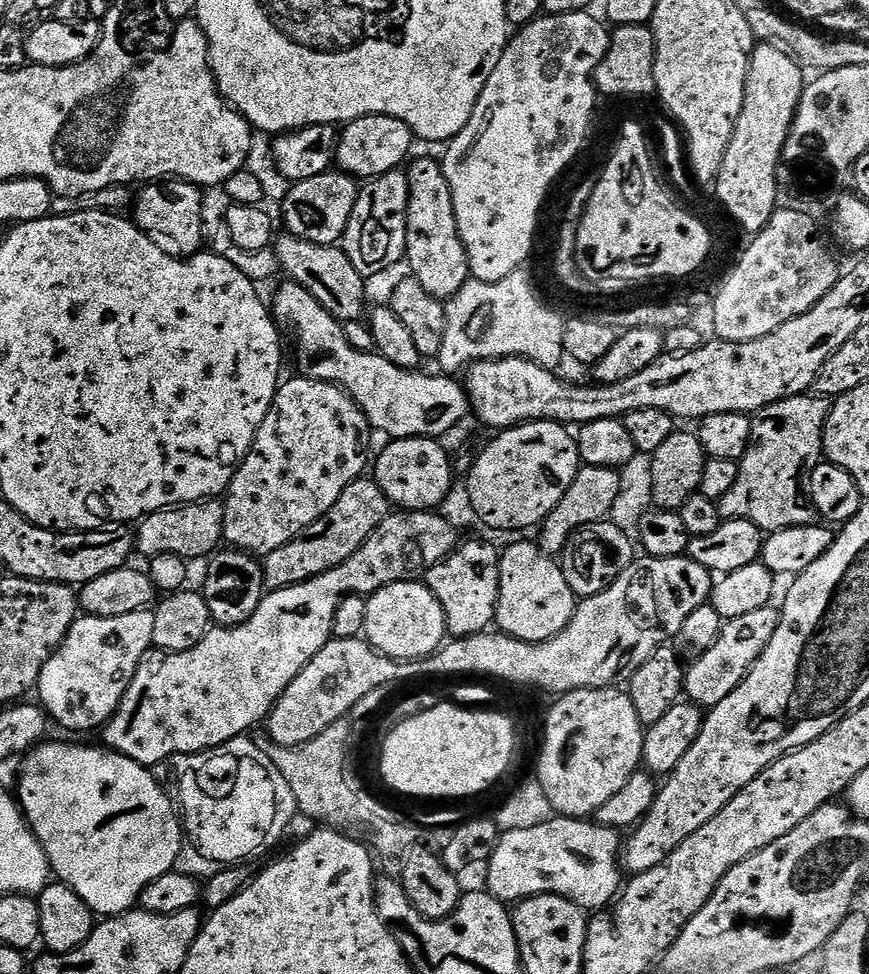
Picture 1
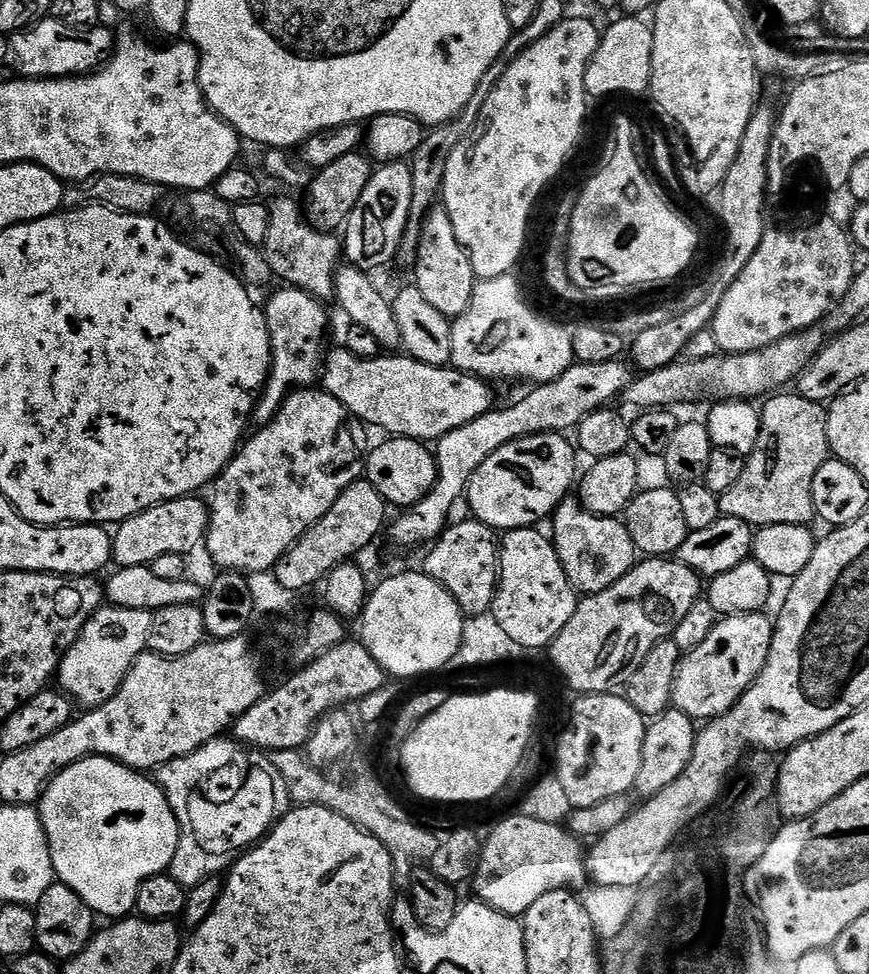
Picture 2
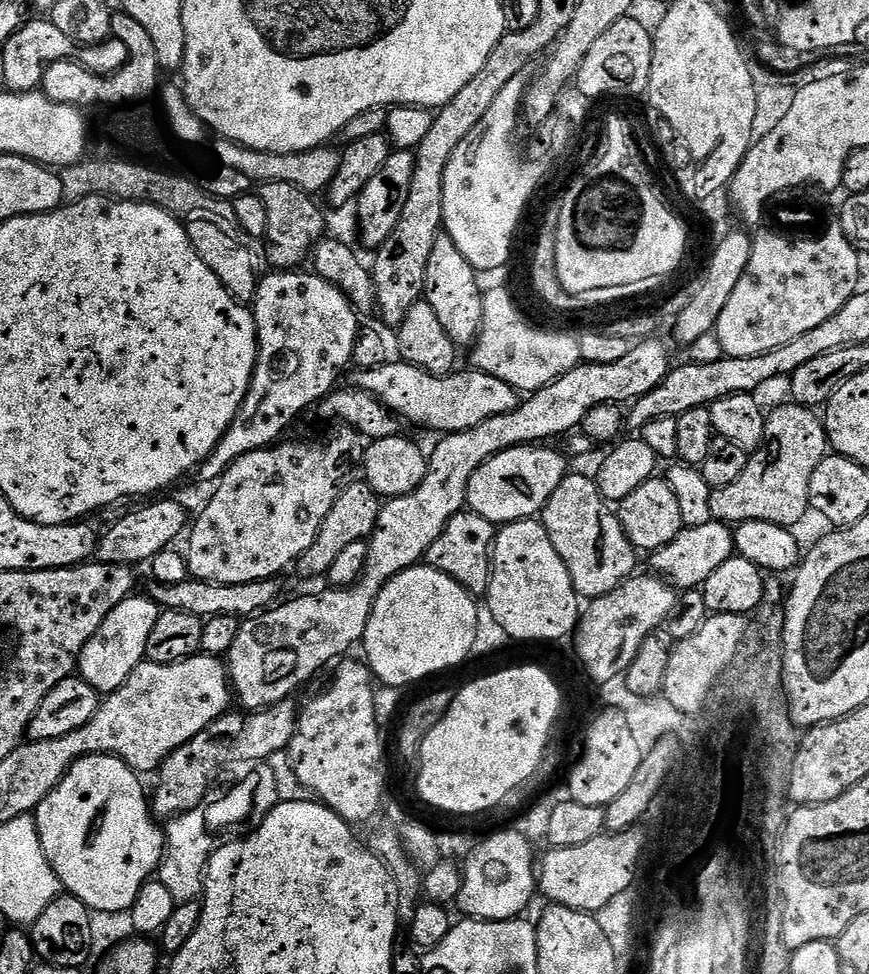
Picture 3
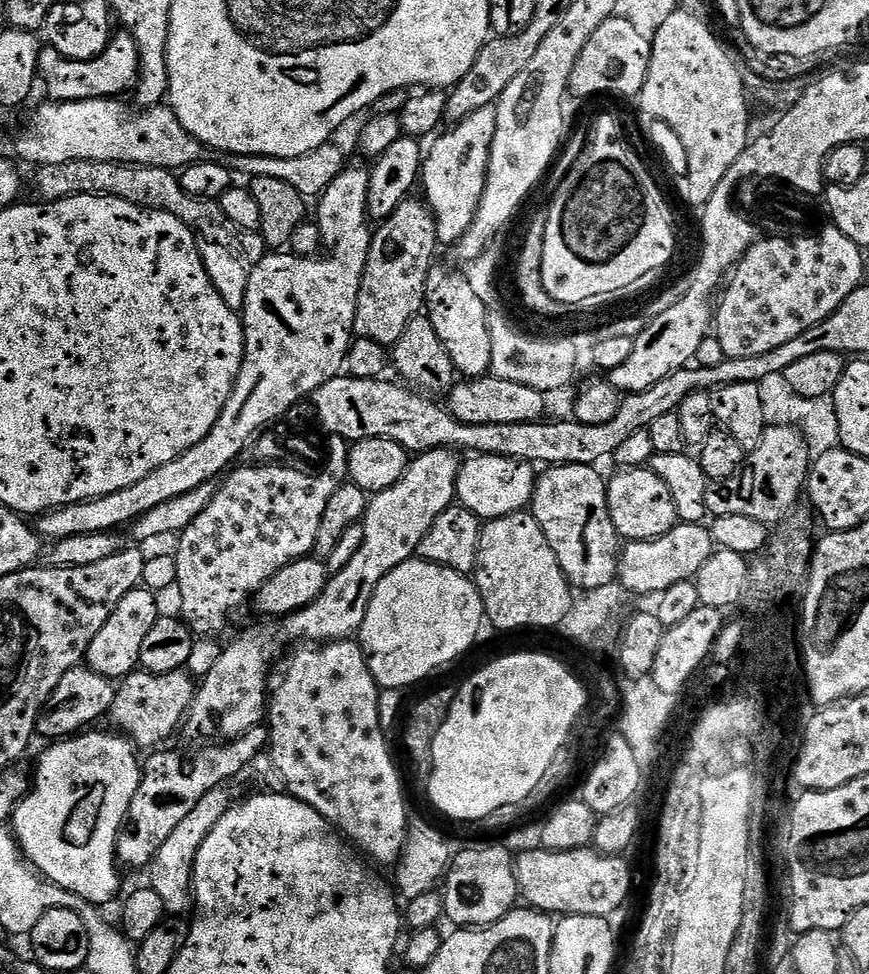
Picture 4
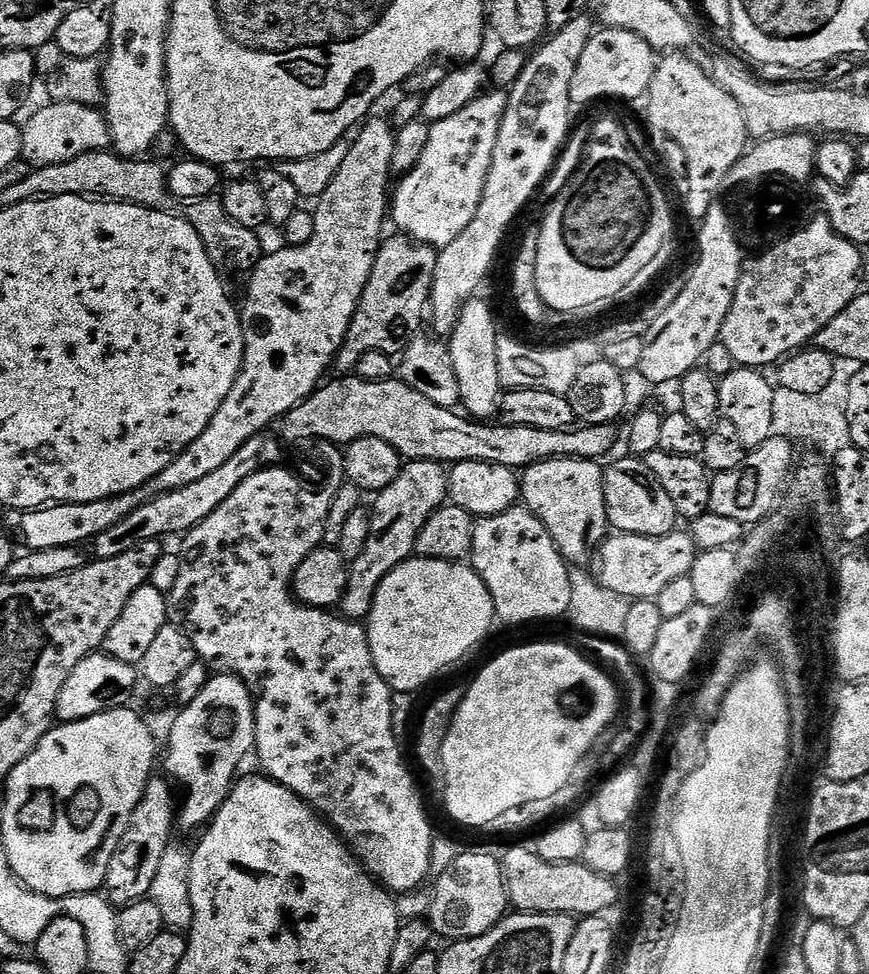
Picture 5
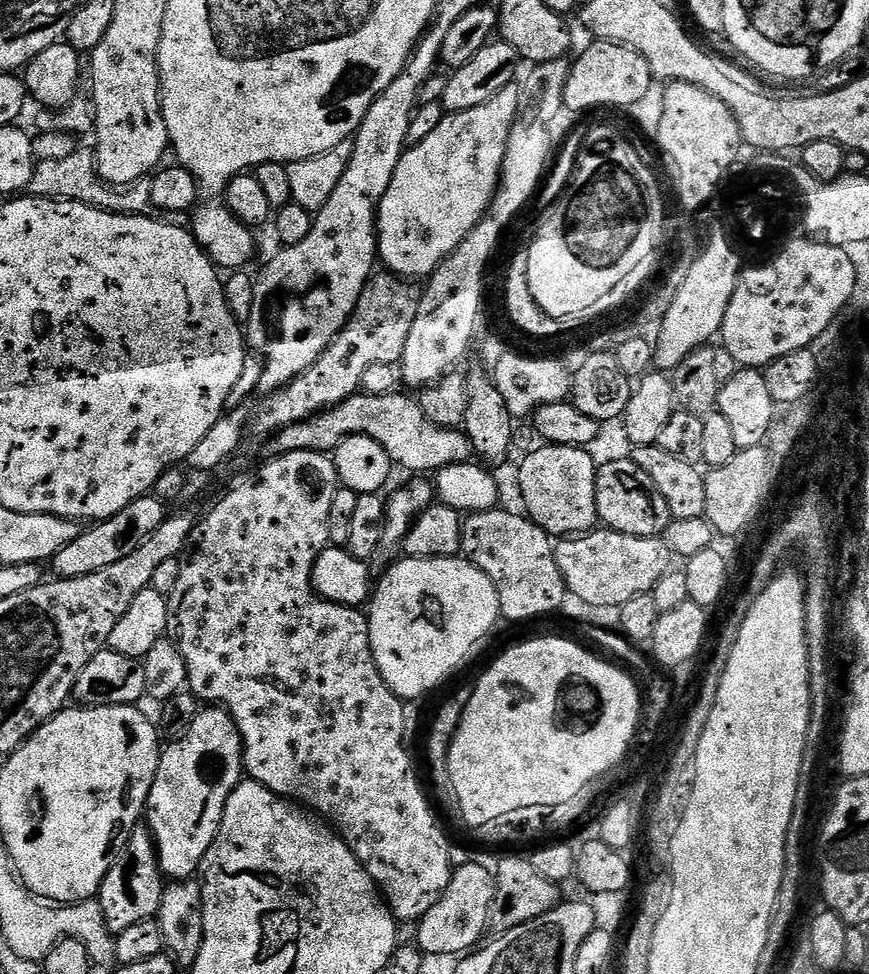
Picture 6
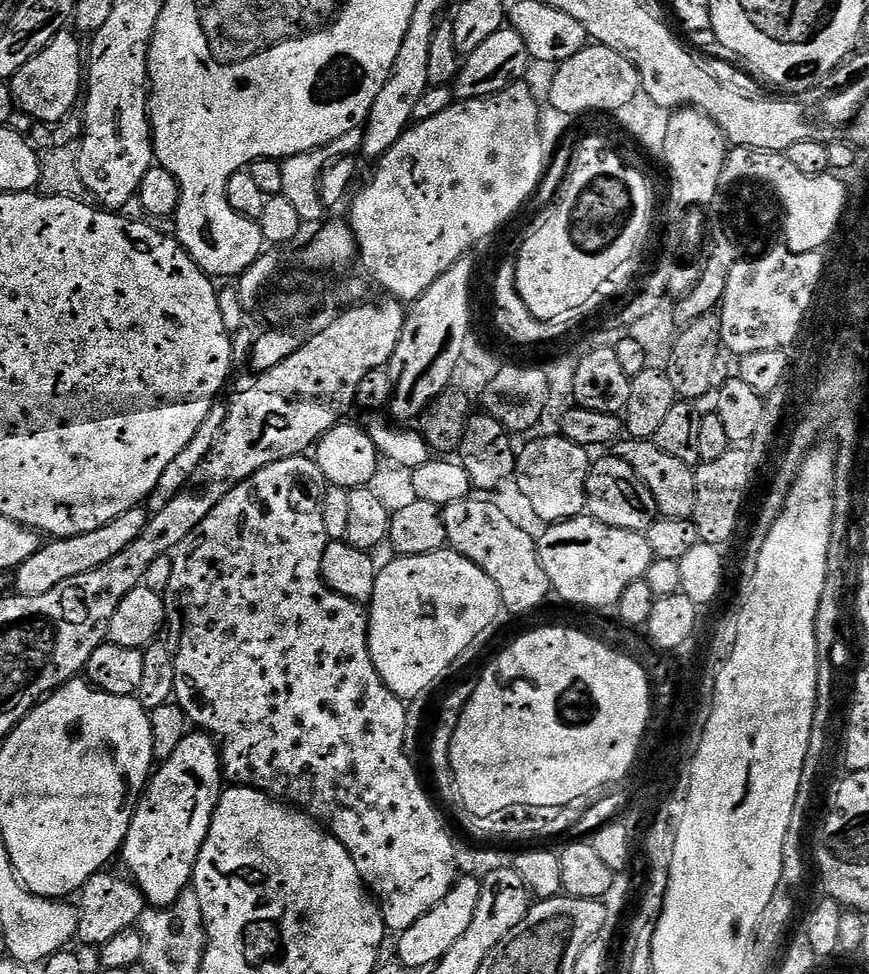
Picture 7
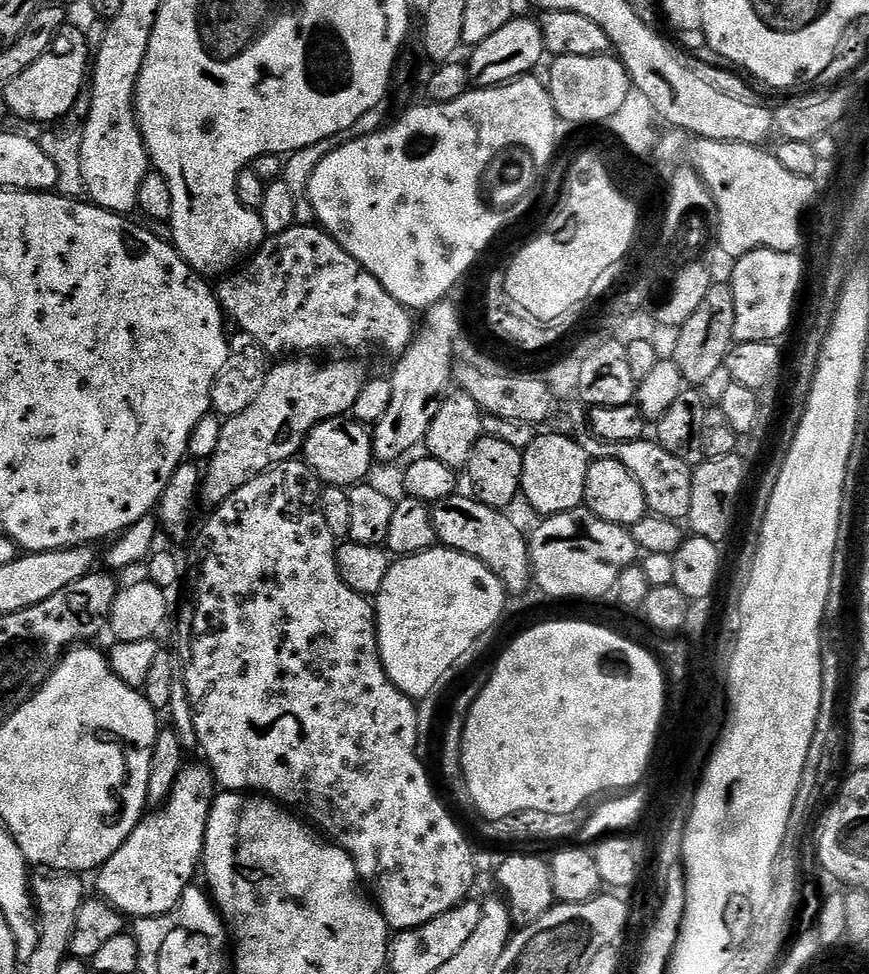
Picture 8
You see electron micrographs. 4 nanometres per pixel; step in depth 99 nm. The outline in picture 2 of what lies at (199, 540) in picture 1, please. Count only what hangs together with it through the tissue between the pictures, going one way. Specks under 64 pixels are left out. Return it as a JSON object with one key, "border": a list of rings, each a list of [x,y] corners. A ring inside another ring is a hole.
{"border":[[[199,495],[179,496],[177,500],[167,500],[145,512],[139,512],[128,520],[115,525],[112,532],[112,559],[121,568],[152,565],[154,558],[162,554],[178,554],[187,557],[196,547],[205,543],[208,534],[210,508],[200,501]]]}

